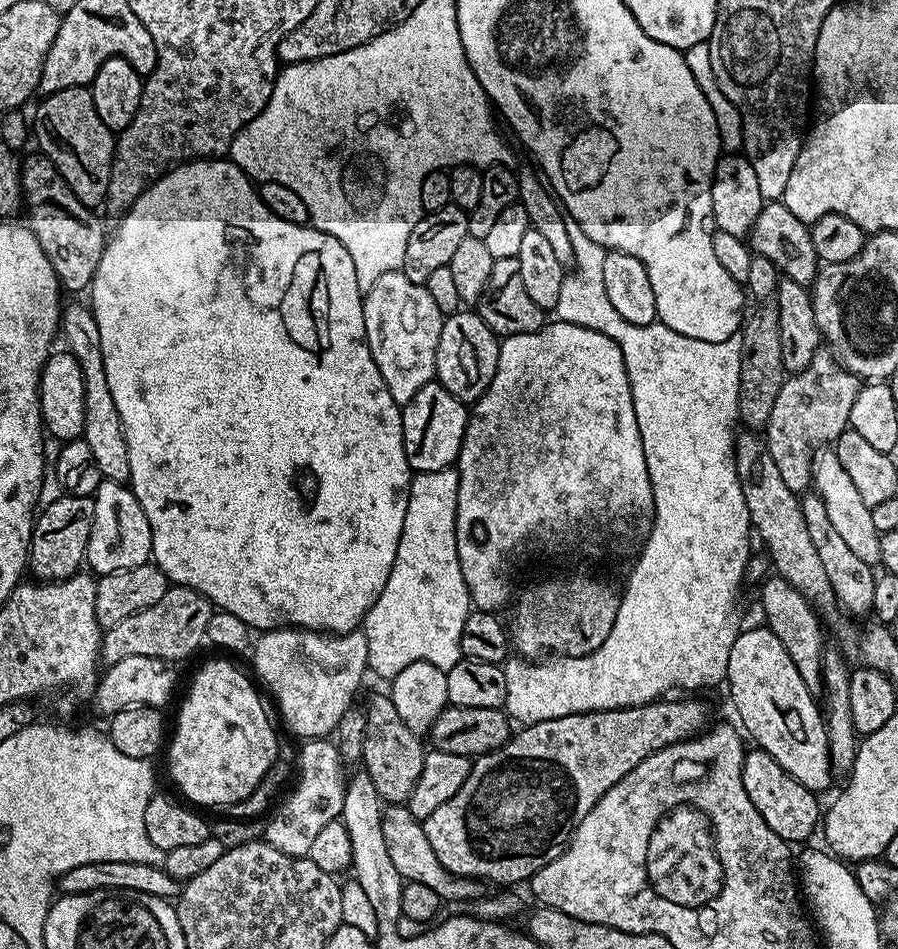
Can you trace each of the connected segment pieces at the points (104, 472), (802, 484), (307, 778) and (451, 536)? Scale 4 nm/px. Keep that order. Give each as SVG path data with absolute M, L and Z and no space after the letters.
M87 303L72 304L63 309L59 331L66 343L67 351L78 358L82 370L82 382L86 388L86 422L83 440L94 454L101 477L115 484L127 485L130 481L130 450L126 450L126 434L118 406L114 406L114 394L110 394L110 382L106 382L106 366L102 362L102 342L98 338L98 322Z
M822 350L814 354L806 370L791 373L782 390L778 390L774 411L768 419L766 443L780 477L794 493L804 494L812 488L813 454L825 446L835 445L836 439L849 431L850 410L861 387L859 376L841 366L831 352Z
M308 738L301 744L304 745L300 748L298 779L291 791L279 801L275 811L267 817L268 825L262 836L266 843L274 846L274 850L282 850L282 854L307 857L314 838L321 833L322 828L327 823L341 819L346 761L331 739Z
M455 467L413 475L412 485L408 491L406 522L402 522L402 538L398 538L398 554L394 554L394 570L390 570L390 578L386 578L382 594L374 602L374 606L370 606L362 625L368 647L369 669L385 678L402 674L402 670L406 670L406 666L414 662L430 662L447 673L462 659L460 654L462 626L466 626L470 597L466 578L462 578L456 541L459 481L460 474Z

